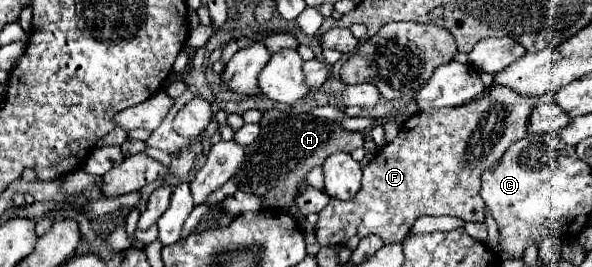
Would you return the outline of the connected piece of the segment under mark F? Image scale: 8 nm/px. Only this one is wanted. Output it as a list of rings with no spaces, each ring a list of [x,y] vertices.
[[[496,86],[474,102],[446,108],[446,110],[426,110],[414,114],[406,120],[394,138],[386,144],[376,158],[364,168],[362,188],[352,200],[330,200],[330,204],[320,212],[316,226],[316,238],[320,246],[338,244],[350,236],[368,236],[378,234],[386,244],[402,240],[414,222],[420,216],[456,216],[462,220],[484,222],[486,206],[480,198],[480,176],[484,170],[494,166],[506,148],[518,138],[526,136],[528,120],[540,102],[546,102],[548,96],[522,96],[508,86]]]

